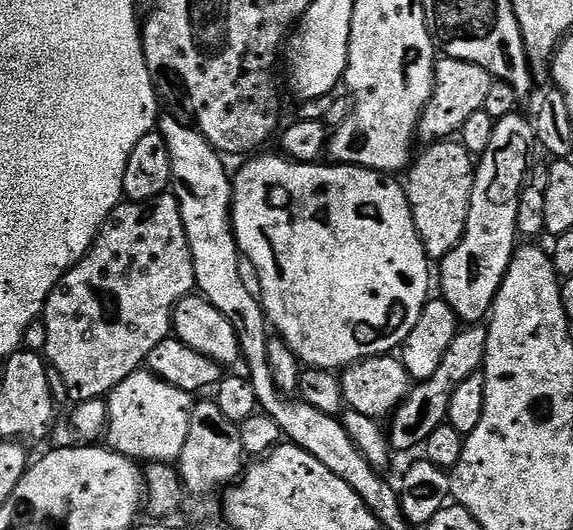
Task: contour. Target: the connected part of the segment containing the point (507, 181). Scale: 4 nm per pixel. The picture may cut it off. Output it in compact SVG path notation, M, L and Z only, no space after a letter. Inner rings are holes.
M515 113L495 122L492 139L477 160L464 237L440 263L441 294L453 305L463 324L481 324L491 314L494 299L510 268L516 250L514 239L519 238L516 213L522 188L532 171L530 146L533 148L535 143L533 122L522 113Z

